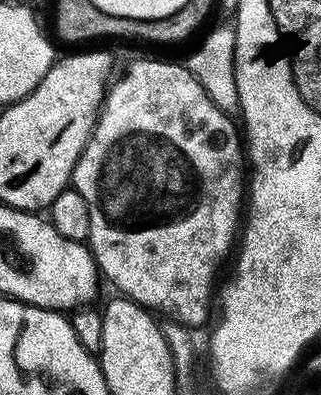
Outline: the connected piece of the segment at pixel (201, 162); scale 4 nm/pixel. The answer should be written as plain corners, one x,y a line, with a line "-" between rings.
138,58
123,72
122,79
107,89
106,99
98,112
98,122
74,169
72,186
88,203
90,217
88,245
101,277
105,281
107,278
118,289
115,291
119,295
131,298
133,302
139,302
151,312
157,312
159,315
167,314
165,316
167,319
191,328
197,328
206,317
207,319
211,317
212,295
216,290
214,277
217,276
226,253
227,258
231,253
240,234
240,223
244,218
244,199
248,194
248,178
244,173
244,142
240,137
239,127
236,122
234,127
233,121
235,122
235,119
231,115
225,114
223,110
216,108
216,104
212,104
208,92
204,92
200,80
196,80
191,67
181,66
178,62
161,62
158,58

